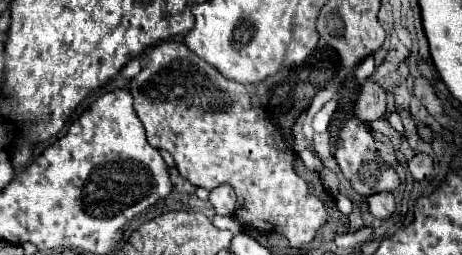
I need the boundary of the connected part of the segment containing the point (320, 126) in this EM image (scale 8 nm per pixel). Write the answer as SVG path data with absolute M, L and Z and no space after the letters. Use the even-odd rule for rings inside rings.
M329 101L319 113L315 113L315 117L313 117L313 131L315 133L327 131L327 123L331 121L331 115L335 113L335 109L337 109L337 103L335 101Z

